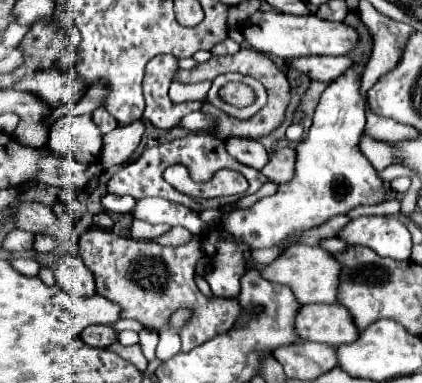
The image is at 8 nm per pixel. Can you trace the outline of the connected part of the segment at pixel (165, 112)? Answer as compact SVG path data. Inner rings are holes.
M169 54L153 58L145 70L145 82L143 82L145 112L143 112L143 118L161 130L179 126L179 122L187 114L201 110L201 106L203 106L203 102L171 104L167 90L169 90L175 70L177 70L177 58L169 56Z

